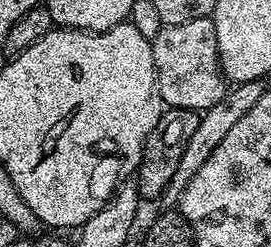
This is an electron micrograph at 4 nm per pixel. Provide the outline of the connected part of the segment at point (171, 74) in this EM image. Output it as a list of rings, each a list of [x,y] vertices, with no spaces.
[[[213,17],[192,19],[188,23],[163,25],[150,42],[158,96],[171,109],[204,111],[224,99],[228,82],[218,67],[216,27]]]

